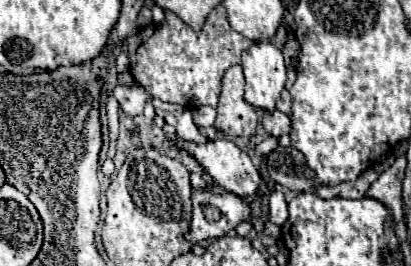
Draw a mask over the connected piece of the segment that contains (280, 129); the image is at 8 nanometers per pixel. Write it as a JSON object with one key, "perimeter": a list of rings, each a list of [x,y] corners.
{"perimeter":[[[279,110],[265,112],[261,122],[263,122],[263,128],[265,128],[271,136],[275,136],[275,138],[279,138],[281,134],[287,134],[287,132],[291,130],[291,120],[289,120],[289,116],[283,114],[283,112],[279,112]]]}

